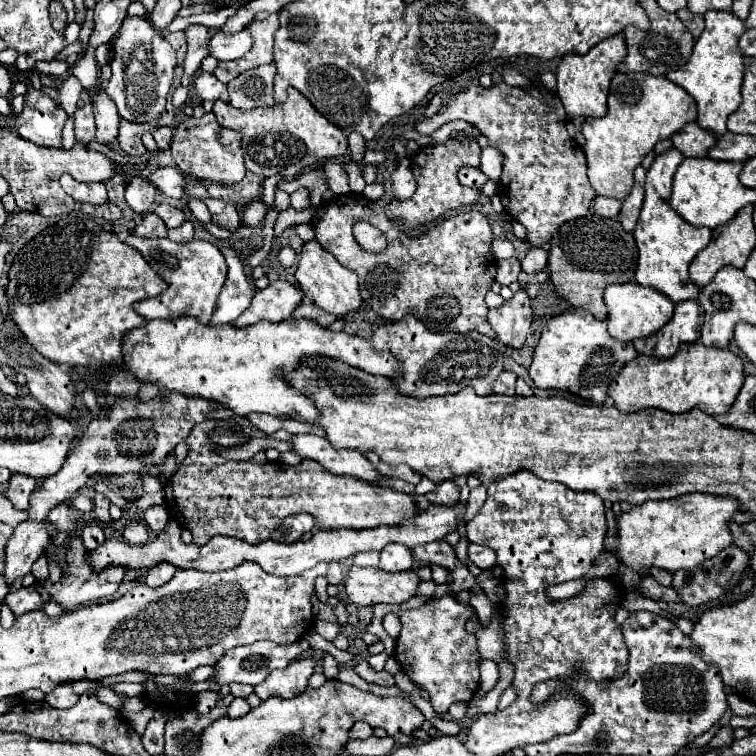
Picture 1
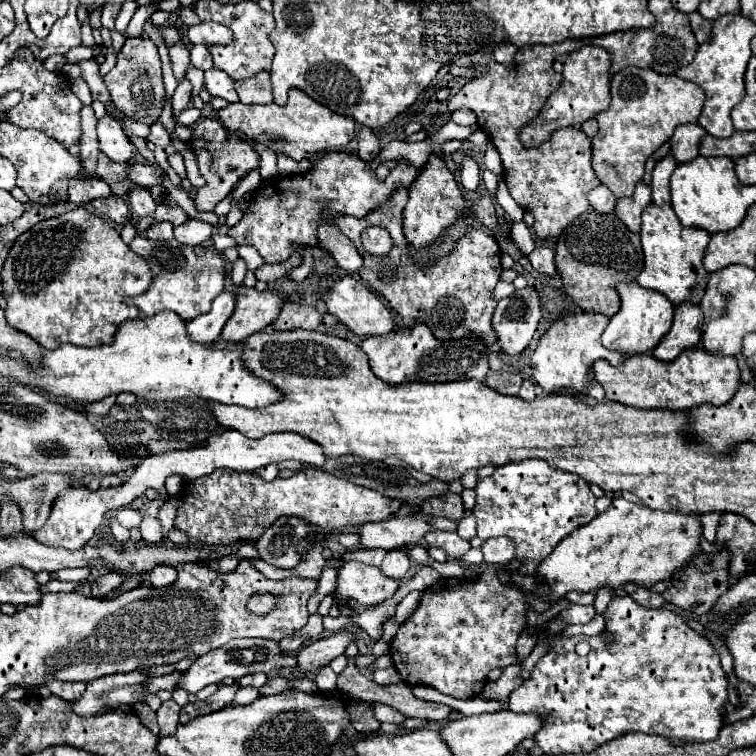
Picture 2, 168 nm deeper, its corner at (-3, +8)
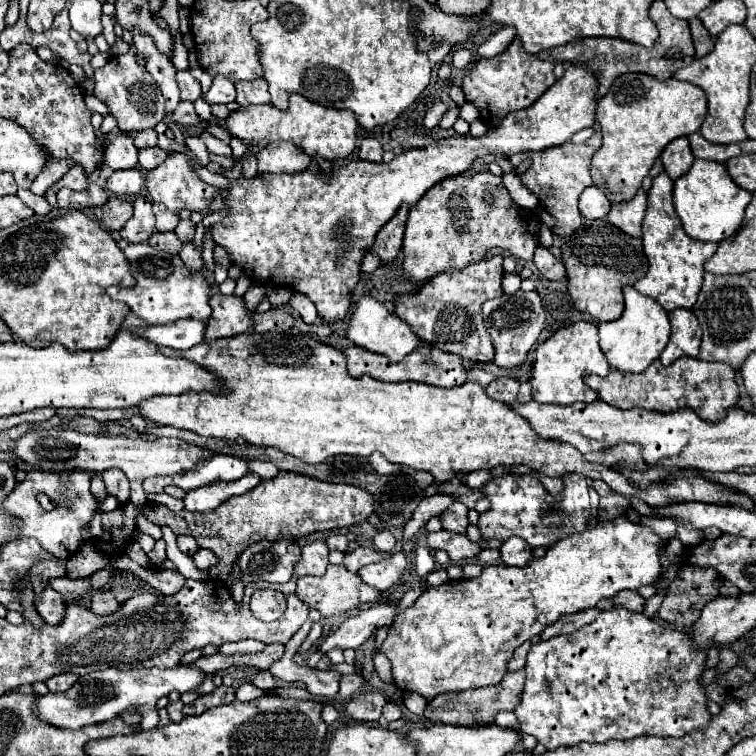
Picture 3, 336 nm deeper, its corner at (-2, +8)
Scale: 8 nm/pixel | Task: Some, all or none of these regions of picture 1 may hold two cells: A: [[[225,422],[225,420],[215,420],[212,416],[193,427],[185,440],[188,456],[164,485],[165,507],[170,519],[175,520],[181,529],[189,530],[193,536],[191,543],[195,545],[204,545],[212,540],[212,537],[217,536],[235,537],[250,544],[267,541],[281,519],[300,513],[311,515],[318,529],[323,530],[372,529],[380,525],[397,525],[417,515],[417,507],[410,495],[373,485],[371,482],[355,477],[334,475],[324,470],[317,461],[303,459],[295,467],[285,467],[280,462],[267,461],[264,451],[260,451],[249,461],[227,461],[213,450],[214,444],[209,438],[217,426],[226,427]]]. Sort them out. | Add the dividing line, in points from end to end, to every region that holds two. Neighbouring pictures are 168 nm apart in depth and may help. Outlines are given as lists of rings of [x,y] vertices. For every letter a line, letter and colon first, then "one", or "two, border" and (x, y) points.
A: one

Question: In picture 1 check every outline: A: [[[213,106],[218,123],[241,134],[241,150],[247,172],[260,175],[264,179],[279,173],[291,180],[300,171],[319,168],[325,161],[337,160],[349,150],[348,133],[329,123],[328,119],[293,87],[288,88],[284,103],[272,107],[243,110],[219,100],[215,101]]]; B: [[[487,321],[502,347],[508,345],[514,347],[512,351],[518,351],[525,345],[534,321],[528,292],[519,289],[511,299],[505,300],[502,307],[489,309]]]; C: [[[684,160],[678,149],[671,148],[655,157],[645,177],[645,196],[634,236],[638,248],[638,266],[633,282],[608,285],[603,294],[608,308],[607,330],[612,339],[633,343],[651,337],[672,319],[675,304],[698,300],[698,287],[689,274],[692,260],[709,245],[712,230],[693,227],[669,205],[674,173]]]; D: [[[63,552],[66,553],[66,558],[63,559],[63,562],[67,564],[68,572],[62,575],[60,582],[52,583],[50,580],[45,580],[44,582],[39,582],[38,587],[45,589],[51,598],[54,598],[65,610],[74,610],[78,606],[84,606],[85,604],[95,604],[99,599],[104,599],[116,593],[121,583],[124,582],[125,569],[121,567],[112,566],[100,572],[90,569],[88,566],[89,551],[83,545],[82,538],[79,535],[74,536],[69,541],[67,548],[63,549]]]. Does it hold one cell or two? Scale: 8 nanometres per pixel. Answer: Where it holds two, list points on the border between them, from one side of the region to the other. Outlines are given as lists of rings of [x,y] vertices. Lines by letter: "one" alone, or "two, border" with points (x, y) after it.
A: one
B: one
C: two, border (633, 282), (654, 288), (665, 294), (675, 303)
D: one

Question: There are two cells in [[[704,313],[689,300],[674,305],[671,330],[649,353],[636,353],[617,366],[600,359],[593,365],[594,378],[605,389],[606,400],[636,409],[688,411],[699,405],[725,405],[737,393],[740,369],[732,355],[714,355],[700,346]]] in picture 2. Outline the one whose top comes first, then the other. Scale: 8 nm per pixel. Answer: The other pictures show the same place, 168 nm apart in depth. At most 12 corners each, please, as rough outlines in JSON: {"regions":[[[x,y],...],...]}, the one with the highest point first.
{"regions":[[[689,300],[674,305],[671,330],[652,355],[673,361],[700,346],[704,313]],[[702,346],[673,361],[636,353],[600,359],[606,400],[688,411],[737,393],[732,355]]]}

